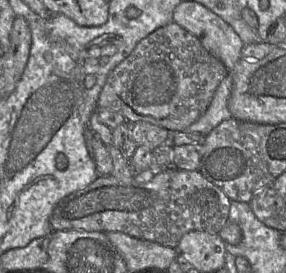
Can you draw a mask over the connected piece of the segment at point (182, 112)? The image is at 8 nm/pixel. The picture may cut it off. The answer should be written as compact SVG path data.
M172 21L142 39L131 54L109 73L97 106L119 112L130 123L144 121L169 131L184 131L205 113L228 72L224 64L209 53L196 36Z

